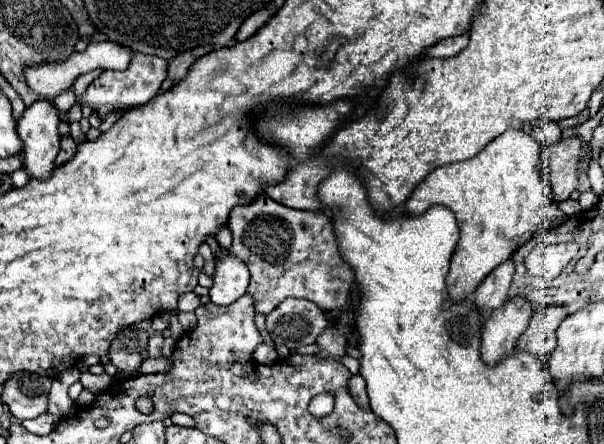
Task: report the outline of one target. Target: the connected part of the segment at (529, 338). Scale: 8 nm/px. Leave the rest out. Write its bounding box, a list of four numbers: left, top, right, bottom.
[517,305,567,363]

